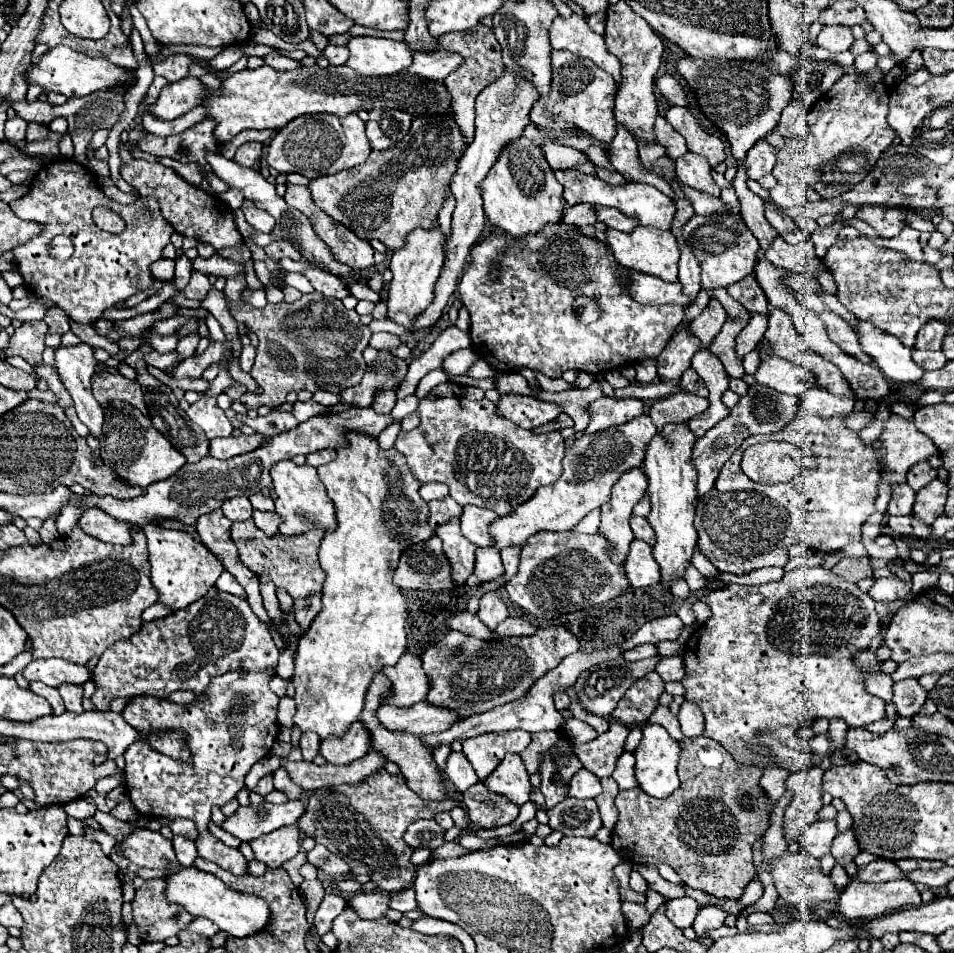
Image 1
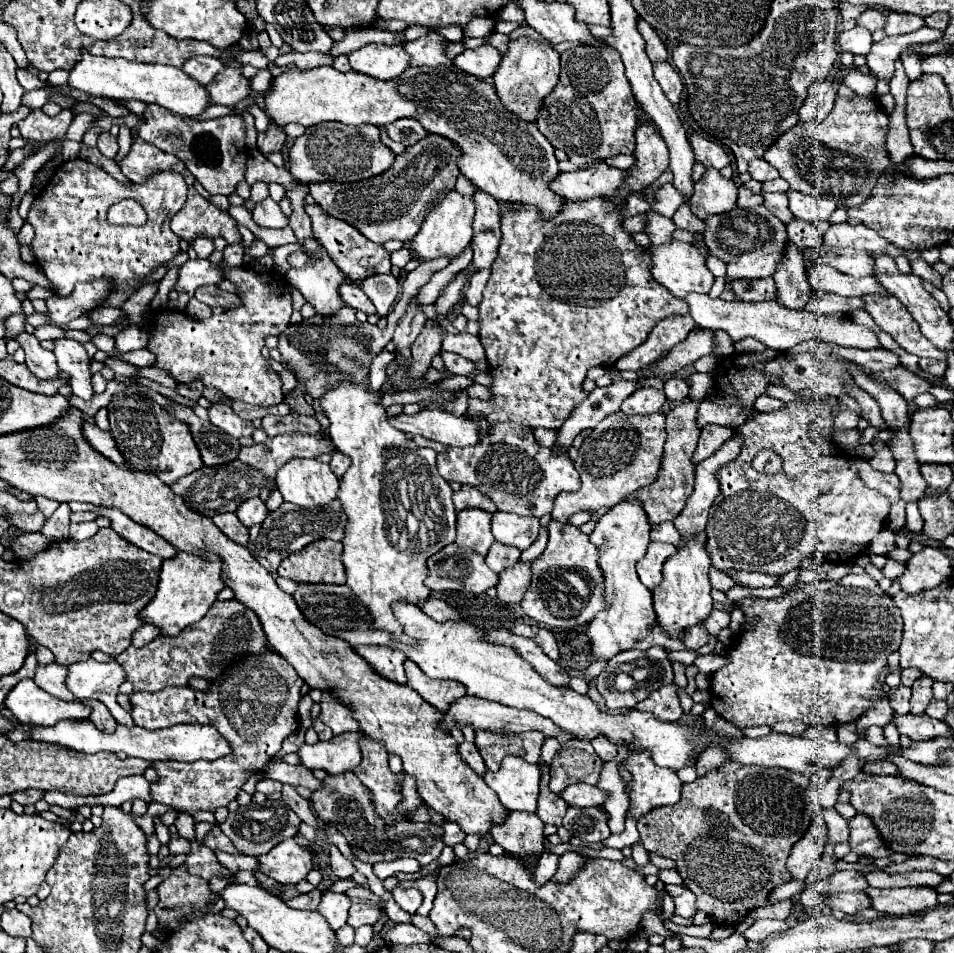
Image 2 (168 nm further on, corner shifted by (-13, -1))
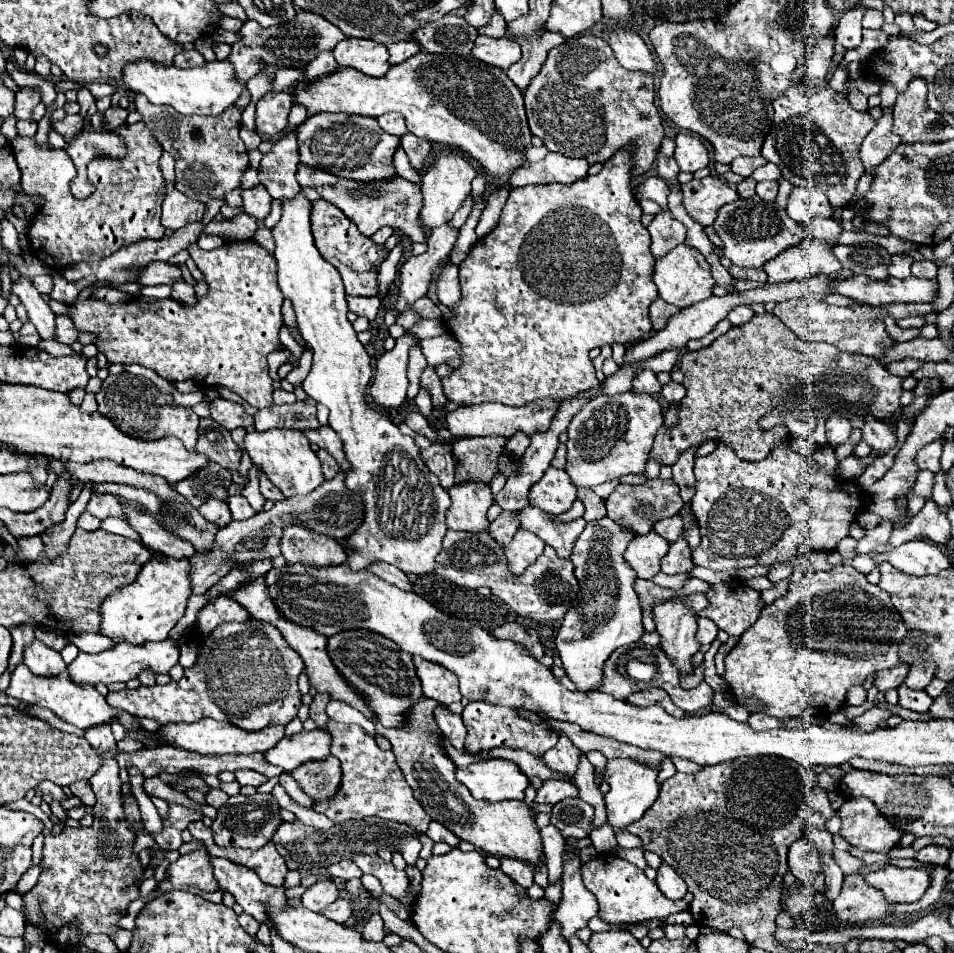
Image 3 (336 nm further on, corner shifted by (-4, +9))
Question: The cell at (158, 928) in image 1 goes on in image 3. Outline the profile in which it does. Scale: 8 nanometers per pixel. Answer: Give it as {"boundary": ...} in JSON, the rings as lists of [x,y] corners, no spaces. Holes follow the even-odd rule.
{"boundary":[[[195,850],[185,856],[181,856],[177,862],[173,862],[169,868],[169,882],[179,888],[187,884],[195,884],[205,892],[219,890],[219,884],[213,876],[213,866],[209,860],[207,850]]]}

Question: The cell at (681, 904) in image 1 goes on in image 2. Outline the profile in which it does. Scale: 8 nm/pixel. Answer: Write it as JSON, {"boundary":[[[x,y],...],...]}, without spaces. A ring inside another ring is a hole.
{"boundary":[[[666,886],[666,892],[670,892],[670,896],[674,898],[676,904],[676,914],[682,918],[692,918],[698,910],[696,910],[696,896],[694,892],[690,892],[684,886]]]}

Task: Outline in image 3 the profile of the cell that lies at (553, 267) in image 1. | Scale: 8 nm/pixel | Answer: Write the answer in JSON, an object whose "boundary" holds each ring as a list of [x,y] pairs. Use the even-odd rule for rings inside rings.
{"boundary":[[[631,148],[621,150],[611,158],[607,164],[603,164],[603,170],[595,176],[587,176],[573,184],[533,184],[523,188],[513,188],[507,204],[503,206],[499,224],[477,244],[469,250],[467,258],[459,266],[459,282],[461,282],[461,300],[453,304],[449,310],[453,312],[453,320],[445,320],[447,332],[459,342],[461,346],[461,366],[455,368],[449,376],[441,378],[443,392],[451,402],[459,404],[481,404],[481,402],[501,402],[507,406],[525,406],[527,402],[539,400],[539,398],[563,398],[577,394],[579,390],[589,390],[599,384],[595,378],[593,362],[589,358],[589,350],[613,342],[621,344],[633,344],[637,340],[643,340],[651,334],[651,320],[649,320],[649,306],[659,296],[653,284],[653,266],[655,260],[651,258],[649,244],[651,234],[641,224],[641,206],[631,194]]]}

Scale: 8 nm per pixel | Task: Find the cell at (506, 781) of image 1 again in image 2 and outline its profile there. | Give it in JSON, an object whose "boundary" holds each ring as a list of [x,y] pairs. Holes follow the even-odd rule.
{"boundary":[[[506,756],[498,772],[486,772],[486,784],[496,792],[504,808],[536,812],[540,770],[536,764]]]}

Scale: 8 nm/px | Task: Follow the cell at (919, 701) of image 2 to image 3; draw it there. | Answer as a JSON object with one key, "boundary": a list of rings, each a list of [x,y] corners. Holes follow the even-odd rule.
{"boundary":[[[919,662],[919,664],[911,664],[909,666],[909,674],[905,678],[905,684],[911,690],[925,690],[925,686],[935,678],[935,670],[937,666],[933,662]]]}

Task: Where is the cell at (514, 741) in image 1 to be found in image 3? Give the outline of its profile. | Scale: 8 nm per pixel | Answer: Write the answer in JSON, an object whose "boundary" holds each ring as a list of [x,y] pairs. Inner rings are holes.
{"boundary":[[[469,702],[463,708],[463,724],[467,728],[465,748],[471,750],[471,754],[479,754],[479,750],[493,750],[493,748],[521,748],[535,756],[543,756],[549,748],[557,744],[557,732],[549,726],[543,712],[537,712],[543,720],[539,724],[529,722],[527,718],[521,718],[517,712],[521,708],[509,708],[509,706],[497,706],[489,702]]]}

